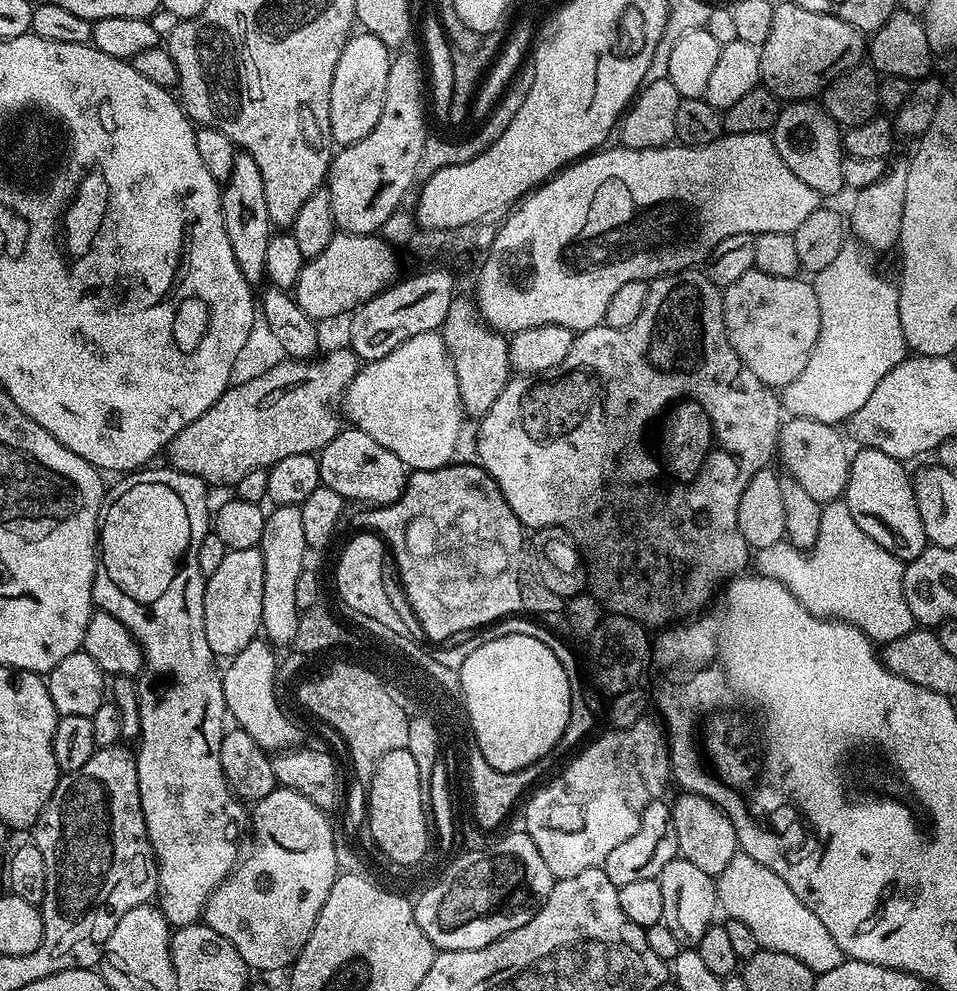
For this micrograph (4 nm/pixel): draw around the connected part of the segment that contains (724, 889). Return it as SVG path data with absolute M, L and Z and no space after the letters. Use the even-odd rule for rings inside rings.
M737 851L736 856L730 858L730 866L726 866L715 881L716 899L725 917L746 922L754 938L758 938L761 949L790 954L790 958L798 958L798 962L805 964L813 974L834 970L834 966L845 960L844 953L832 941L826 926L814 918L798 894L794 894L794 890L790 890L774 870L754 862L754 858L745 852Z

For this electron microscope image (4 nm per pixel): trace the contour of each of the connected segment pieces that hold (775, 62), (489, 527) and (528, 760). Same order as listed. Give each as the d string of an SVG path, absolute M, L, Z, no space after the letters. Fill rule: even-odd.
M795 2L776 4L770 36L760 50L760 78L781 101L808 100L833 78L853 67L860 56L859 28L831 11L802 10ZM820 88L820 89L819 89Z
M453 462L434 470L415 470L404 483L402 494L392 504L372 506L357 513L355 527L379 534L390 549L396 565L396 575L404 588L410 606L416 604L414 614L419 631L434 642L449 638L458 630L470 630L494 624L521 611L521 585L512 585L512 573L516 547L524 544L526 529L510 510L506 498L498 490L491 476L479 463ZM484 552L496 552L496 556L484 556Z
M510 634L478 646L470 658L458 669L461 690L472 704L472 721L475 747L484 754L486 762L494 770L517 772L536 764L547 755L562 738L566 722L570 722L570 682L562 662L538 638L526 634Z

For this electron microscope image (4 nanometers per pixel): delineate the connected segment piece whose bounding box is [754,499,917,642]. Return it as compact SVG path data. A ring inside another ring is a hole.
M843 499L823 505L820 513L822 523L812 548L802 554L801 549L781 542L755 549L755 571L782 582L810 614L853 624L873 642L910 634L917 623L904 598L904 564L894 554L882 550L874 538L866 538L858 530L858 522L854 522Z

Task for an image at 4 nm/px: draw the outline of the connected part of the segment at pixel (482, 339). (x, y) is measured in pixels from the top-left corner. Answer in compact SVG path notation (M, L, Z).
M463 294L452 297L450 310L446 310L446 318L438 331L444 339L448 357L458 380L460 404L469 417L485 416L490 406L494 406L494 398L502 394L510 379L507 339L495 328L489 327L477 308L475 299L471 295Z

